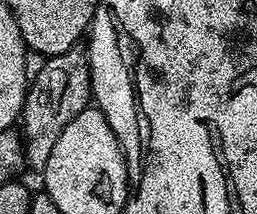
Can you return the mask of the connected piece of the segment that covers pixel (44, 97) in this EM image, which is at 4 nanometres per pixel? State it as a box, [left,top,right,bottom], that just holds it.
[18,48,92,171]

